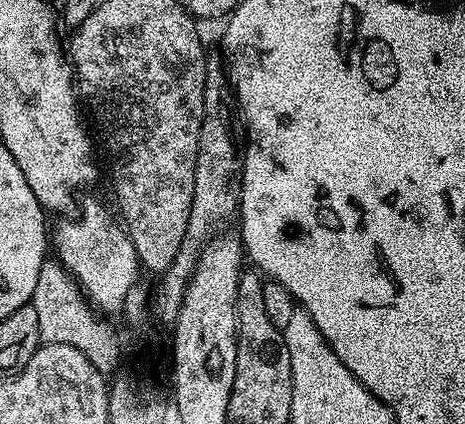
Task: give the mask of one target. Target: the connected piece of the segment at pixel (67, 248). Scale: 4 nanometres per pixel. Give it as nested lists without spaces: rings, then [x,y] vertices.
[[[87,200],[76,220],[63,220],[56,228],[55,225],[53,228],[53,252],[58,262],[79,285],[88,304],[103,314],[122,313],[125,298],[129,294],[129,290],[136,287],[138,280],[135,279],[138,278],[139,272],[141,273],[141,265],[133,250],[133,242],[127,237],[126,231],[117,223],[116,217],[112,216],[107,213],[105,205],[98,204],[95,200]]]

